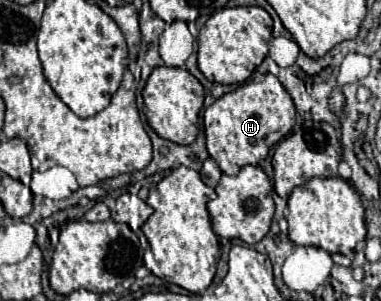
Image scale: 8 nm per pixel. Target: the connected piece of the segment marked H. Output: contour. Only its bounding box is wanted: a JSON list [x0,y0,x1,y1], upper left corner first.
[203,74,297,176]

